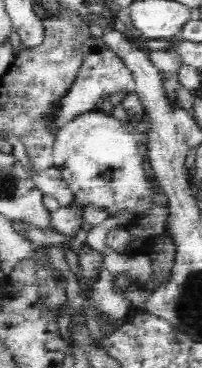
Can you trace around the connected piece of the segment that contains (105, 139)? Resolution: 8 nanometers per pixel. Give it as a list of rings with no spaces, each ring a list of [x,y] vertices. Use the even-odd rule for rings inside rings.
[[[91,110],[75,116],[58,127],[52,147],[53,166],[61,171],[63,180],[67,182],[72,191],[72,200],[65,207],[60,207],[57,211],[51,212],[51,223],[54,231],[68,237],[77,238],[82,229],[87,226],[86,222],[83,221],[83,209],[87,205],[103,208],[108,215],[125,208],[131,208],[137,213],[137,217],[131,218],[132,222],[143,218],[149,209],[155,207],[153,197],[160,193],[160,189],[158,189],[156,180],[153,179],[152,182],[147,180],[147,173],[143,168],[145,161],[147,161],[147,130],[148,117],[146,117],[146,111],[144,111],[141,121],[123,122],[111,115]]]

